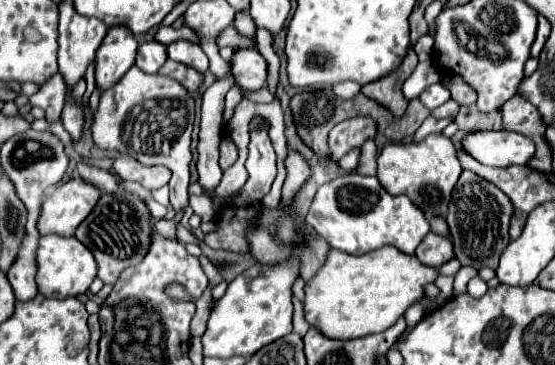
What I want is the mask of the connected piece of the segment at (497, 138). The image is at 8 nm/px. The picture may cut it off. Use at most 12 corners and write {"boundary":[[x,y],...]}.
{"boundary":[[507,130],[469,132],[461,148],[497,168],[523,166],[529,138]]}

